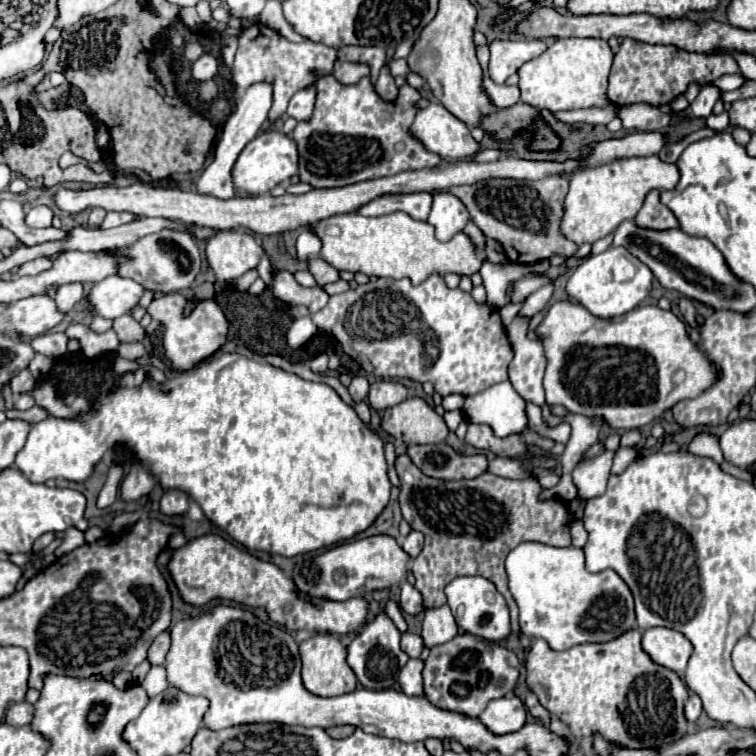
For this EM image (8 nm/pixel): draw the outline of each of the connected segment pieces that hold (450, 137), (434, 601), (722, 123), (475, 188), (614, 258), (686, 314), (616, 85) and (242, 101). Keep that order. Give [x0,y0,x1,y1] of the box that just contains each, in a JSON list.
[[410,103,482,159],[394,455,570,637],[706,111,728,131],[450,175,578,263],[566,247,652,319],[678,297,696,327],[608,39,739,107],[198,81,274,199]]

